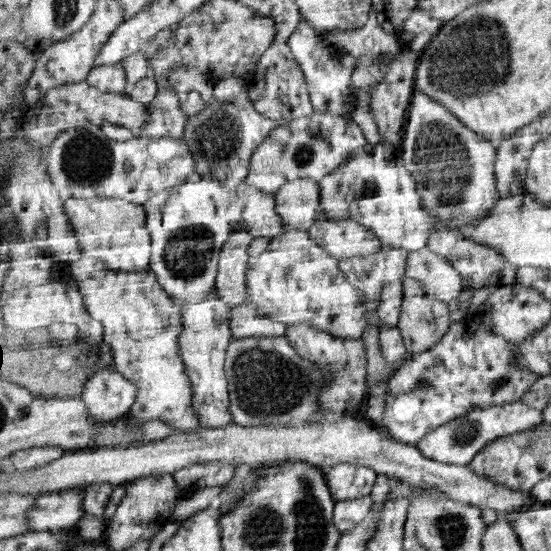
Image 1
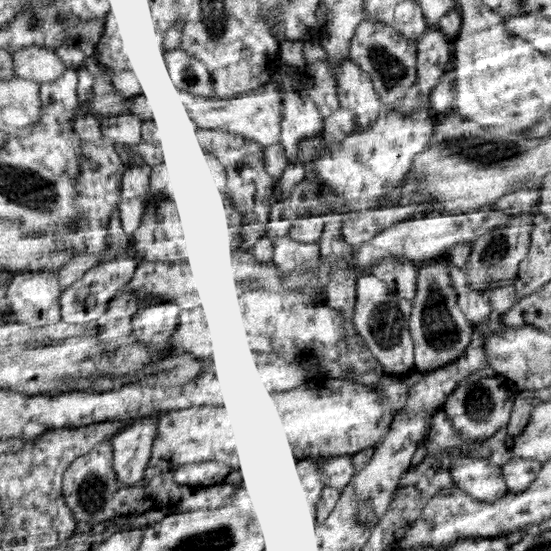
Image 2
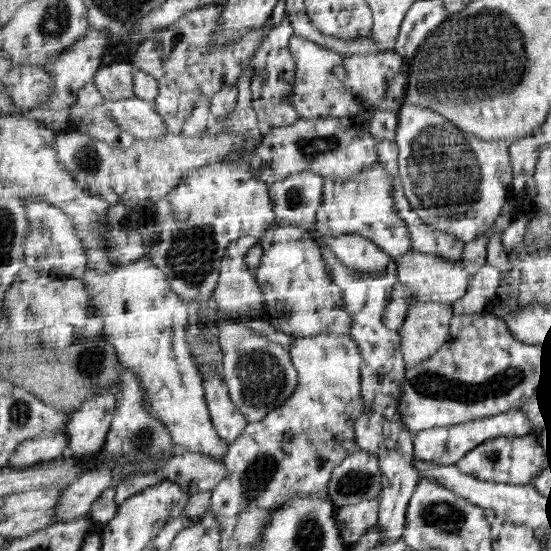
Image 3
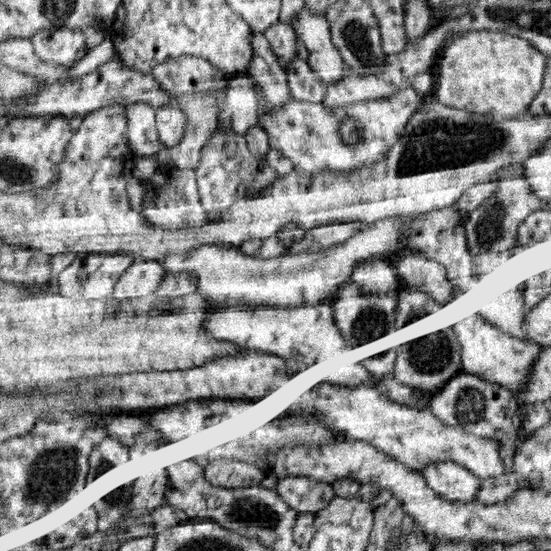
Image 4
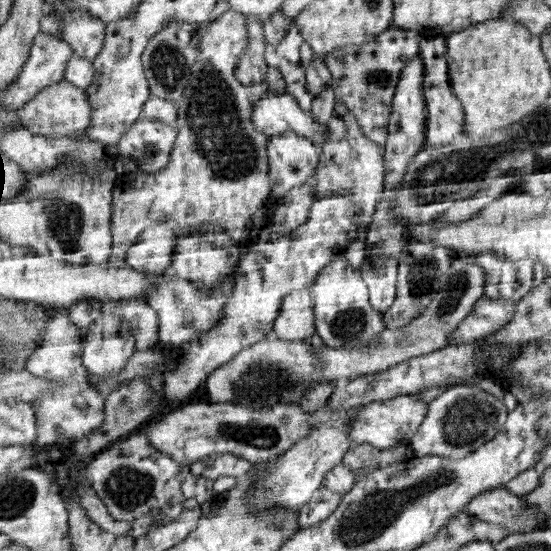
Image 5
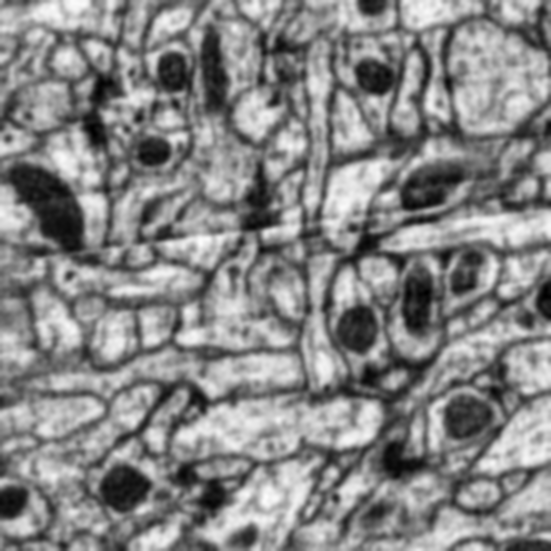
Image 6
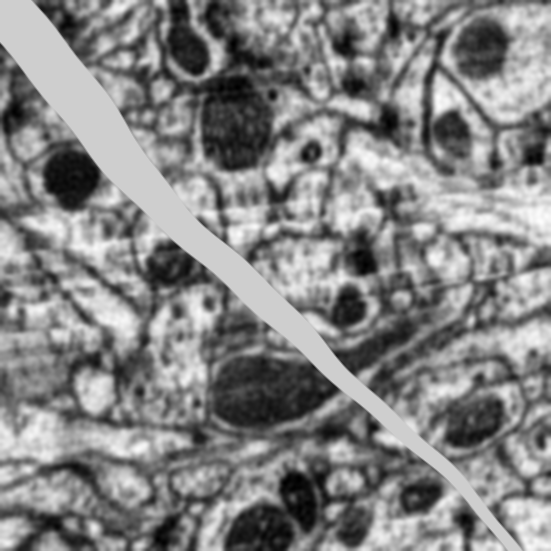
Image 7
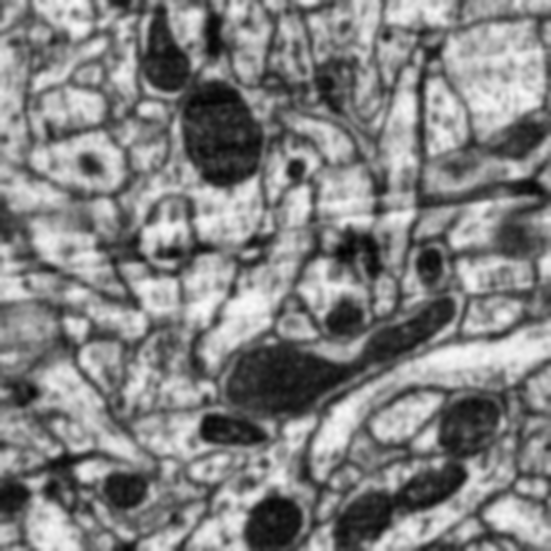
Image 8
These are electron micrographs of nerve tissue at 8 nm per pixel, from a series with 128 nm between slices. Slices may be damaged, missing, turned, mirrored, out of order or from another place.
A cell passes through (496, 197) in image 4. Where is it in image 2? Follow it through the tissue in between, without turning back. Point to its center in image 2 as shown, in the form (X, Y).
(496, 259)

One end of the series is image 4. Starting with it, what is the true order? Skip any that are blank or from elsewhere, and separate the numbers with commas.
4, 2, 6, 5, 8, 7, 1, 3

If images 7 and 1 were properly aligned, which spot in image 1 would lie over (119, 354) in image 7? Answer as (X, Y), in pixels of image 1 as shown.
(130, 344)

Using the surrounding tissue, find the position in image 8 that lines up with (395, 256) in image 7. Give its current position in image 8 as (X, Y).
(383, 266)

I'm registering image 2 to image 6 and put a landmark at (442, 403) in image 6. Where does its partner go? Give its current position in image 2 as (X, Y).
(458, 399)

